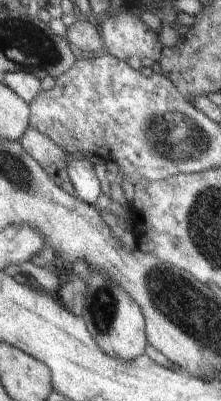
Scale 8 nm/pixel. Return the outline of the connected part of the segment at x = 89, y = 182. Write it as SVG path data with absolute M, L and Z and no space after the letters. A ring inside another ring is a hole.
M68 151L66 154L67 164L65 170L75 189L75 196L84 203L96 204L102 191L92 164L84 156L77 153Z

